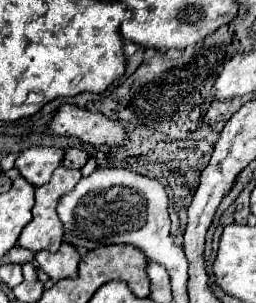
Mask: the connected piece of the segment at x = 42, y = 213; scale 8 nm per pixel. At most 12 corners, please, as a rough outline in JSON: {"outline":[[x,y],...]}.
{"outline":[[59,166],[35,188],[33,218],[19,246],[55,252],[63,242],[57,202],[81,180]]}

